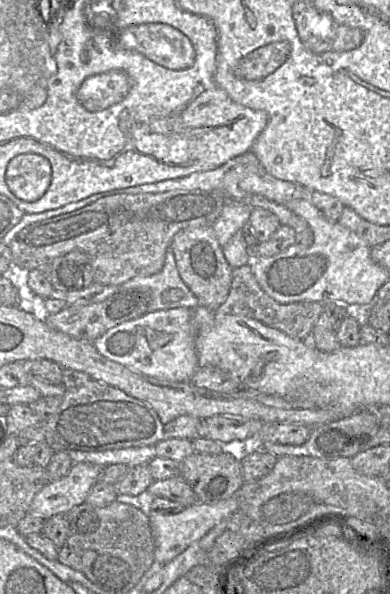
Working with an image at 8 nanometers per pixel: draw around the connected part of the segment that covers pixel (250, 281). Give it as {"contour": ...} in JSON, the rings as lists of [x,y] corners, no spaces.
{"contour":[[[250,264],[232,270],[231,288],[226,301],[214,313],[244,316],[258,320],[271,328],[280,330],[292,338],[303,340],[312,330],[323,313],[323,305],[318,302],[295,302],[280,304],[271,298],[258,284]]]}

